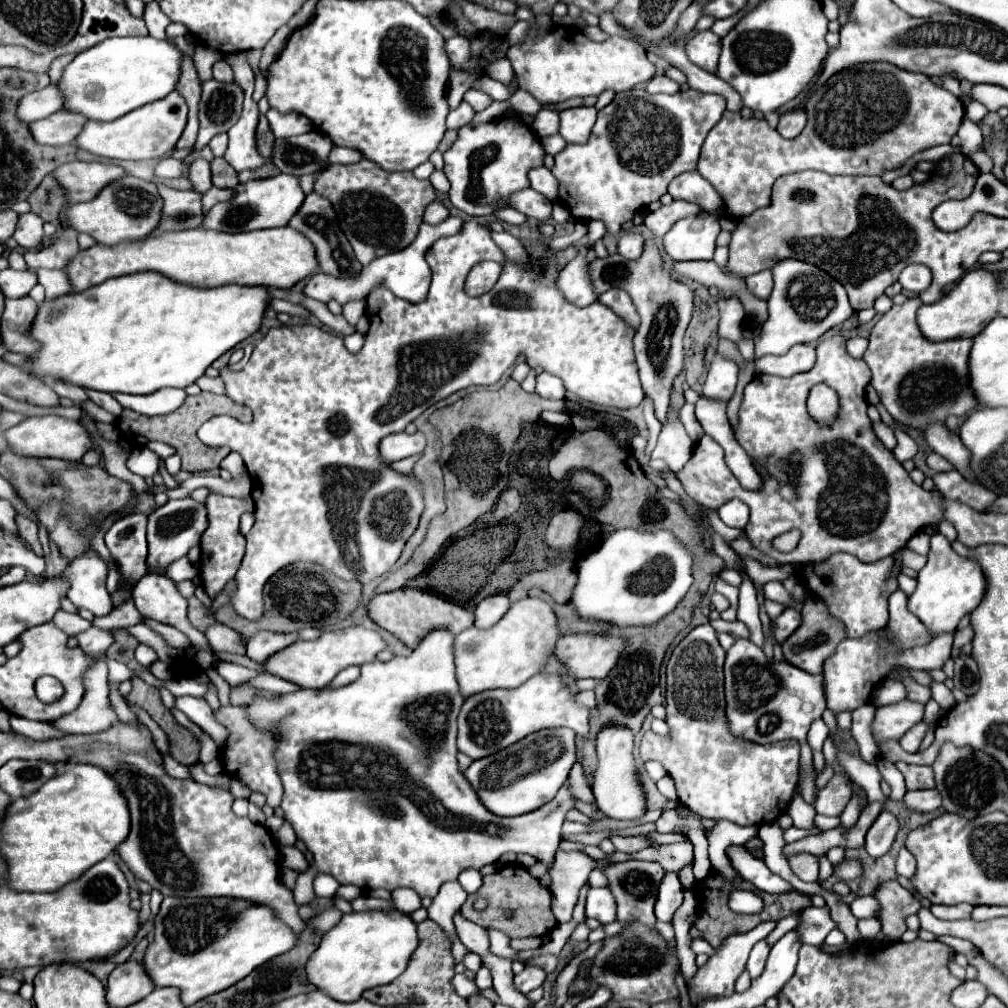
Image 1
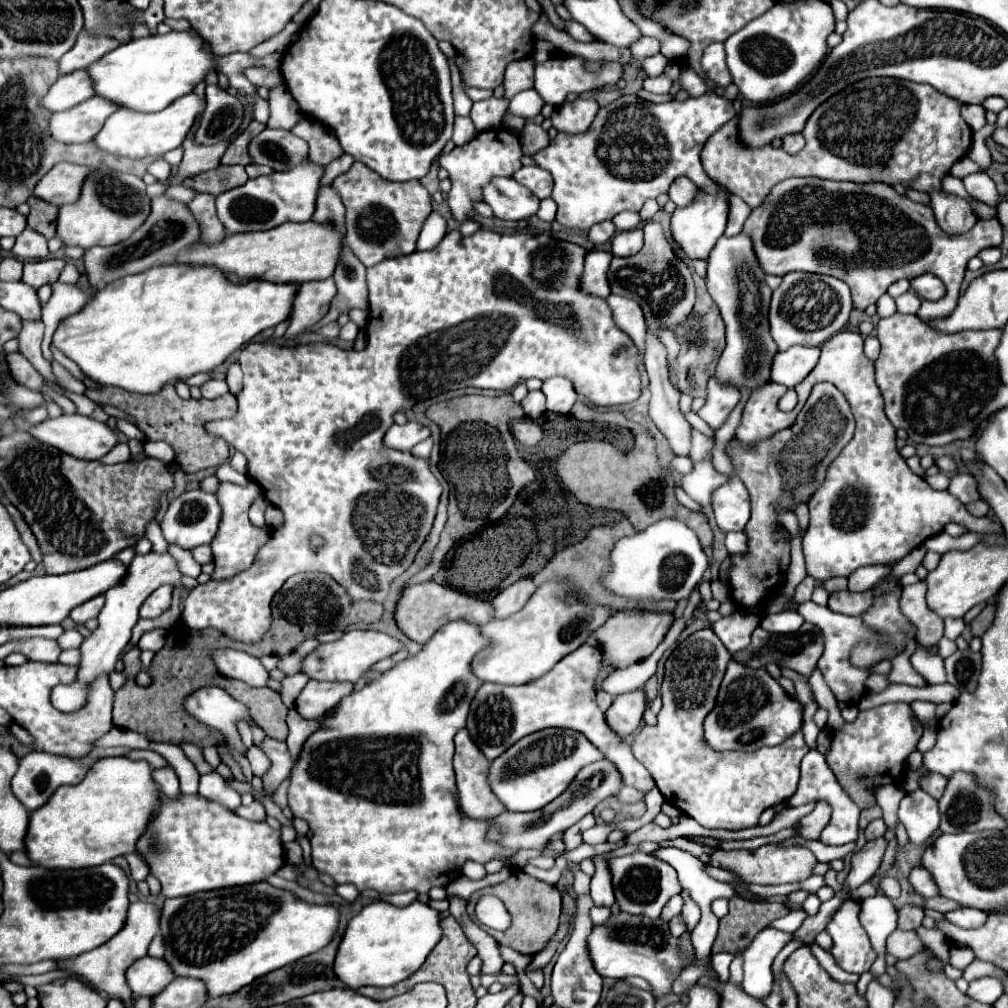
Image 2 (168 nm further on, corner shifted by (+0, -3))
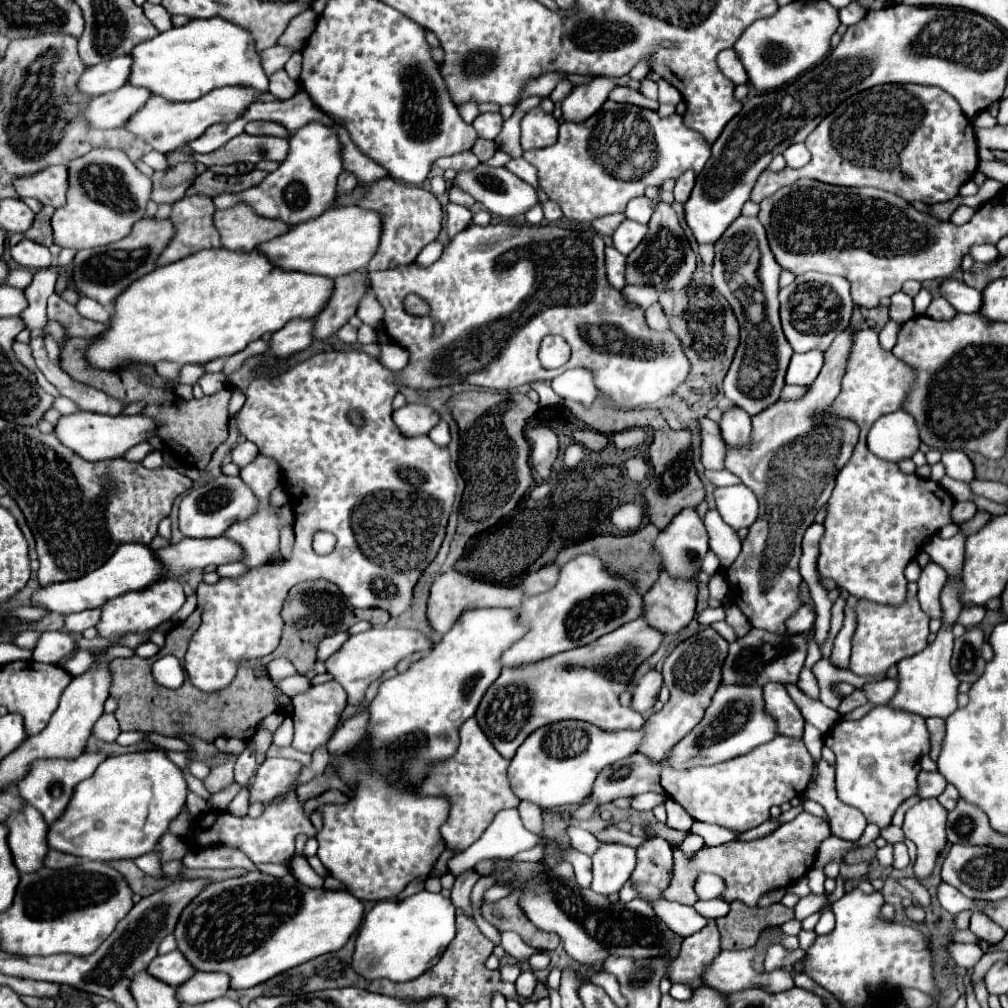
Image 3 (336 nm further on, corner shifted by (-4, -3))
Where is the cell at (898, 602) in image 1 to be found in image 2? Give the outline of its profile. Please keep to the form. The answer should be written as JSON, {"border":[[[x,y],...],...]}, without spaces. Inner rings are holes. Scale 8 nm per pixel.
{"border":[[[919,581],[911,587],[903,587],[901,613],[907,615],[909,623],[915,627],[915,641],[929,643],[933,647],[943,637],[943,619],[935,615],[925,603],[925,583]]]}

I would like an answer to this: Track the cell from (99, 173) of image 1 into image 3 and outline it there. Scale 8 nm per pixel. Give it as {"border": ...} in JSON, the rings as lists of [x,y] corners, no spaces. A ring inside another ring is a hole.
{"border":[[[51,165],[27,177],[15,177],[13,187],[21,199],[35,197],[51,207],[61,207],[67,195],[67,167]]]}

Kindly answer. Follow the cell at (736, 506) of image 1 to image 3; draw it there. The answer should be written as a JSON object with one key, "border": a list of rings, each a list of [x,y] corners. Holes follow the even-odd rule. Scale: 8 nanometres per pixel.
{"border":[[[733,485],[733,487],[719,487],[715,489],[715,501],[717,509],[727,525],[733,529],[751,527],[759,513],[759,503],[753,495],[753,491],[745,485]]]}

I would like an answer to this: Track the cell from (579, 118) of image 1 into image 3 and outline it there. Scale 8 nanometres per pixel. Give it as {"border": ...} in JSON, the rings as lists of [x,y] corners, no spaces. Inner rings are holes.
{"border":[[[593,77],[589,83],[573,87],[571,95],[567,95],[561,105],[563,119],[575,123],[589,119],[607,101],[607,95],[613,87],[617,87],[617,83],[609,77]]]}

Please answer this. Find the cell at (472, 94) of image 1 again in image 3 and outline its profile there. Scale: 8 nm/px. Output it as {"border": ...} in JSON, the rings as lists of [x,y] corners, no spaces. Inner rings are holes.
{"border":[[[483,113],[475,119],[473,123],[475,131],[479,137],[483,139],[489,139],[493,141],[499,133],[501,133],[501,127],[503,127],[503,117],[499,113]]]}

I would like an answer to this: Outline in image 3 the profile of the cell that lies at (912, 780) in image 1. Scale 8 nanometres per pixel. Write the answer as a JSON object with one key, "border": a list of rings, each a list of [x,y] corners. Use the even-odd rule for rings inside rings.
{"border":[[[947,785],[947,789],[937,799],[945,809],[951,811],[951,809],[955,809],[955,803],[959,801],[959,791],[955,789],[955,785]]]}

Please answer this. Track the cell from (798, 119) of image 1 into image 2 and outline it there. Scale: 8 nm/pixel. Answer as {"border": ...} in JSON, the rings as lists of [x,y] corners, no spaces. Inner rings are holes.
{"border":[[[791,133],[791,135],[785,135],[783,137],[783,149],[787,153],[797,153],[801,151],[805,145],[805,139],[803,139],[803,133]]]}

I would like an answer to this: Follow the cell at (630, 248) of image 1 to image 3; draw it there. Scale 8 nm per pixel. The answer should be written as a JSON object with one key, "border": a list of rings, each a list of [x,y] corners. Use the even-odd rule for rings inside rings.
{"border":[[[625,219],[617,229],[615,233],[611,235],[613,239],[613,247],[623,253],[623,255],[629,255],[639,243],[641,239],[645,237],[647,233],[647,225],[641,225],[637,221],[631,221],[631,219]]]}

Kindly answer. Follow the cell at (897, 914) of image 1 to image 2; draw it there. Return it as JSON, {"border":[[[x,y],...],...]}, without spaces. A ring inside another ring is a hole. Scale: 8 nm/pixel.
{"border":[[[903,905],[899,911],[899,923],[897,923],[897,929],[901,931],[911,931],[911,929],[917,929],[923,921],[923,911],[921,907],[915,907],[915,905]]]}

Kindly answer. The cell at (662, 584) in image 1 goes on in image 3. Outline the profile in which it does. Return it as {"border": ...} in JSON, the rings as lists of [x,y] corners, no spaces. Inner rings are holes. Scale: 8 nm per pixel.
{"border":[[[687,507],[679,515],[673,517],[673,521],[657,535],[655,547],[661,555],[661,567],[669,571],[671,577],[683,577],[683,579],[695,579],[701,571],[701,561],[709,549],[709,535],[703,525],[703,517],[697,513],[697,509]]]}

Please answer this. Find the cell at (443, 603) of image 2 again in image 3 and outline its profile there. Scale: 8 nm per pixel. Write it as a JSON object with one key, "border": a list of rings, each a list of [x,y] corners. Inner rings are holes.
{"border":[[[455,569],[443,573],[433,585],[431,585],[431,597],[429,597],[429,609],[427,609],[427,617],[429,623],[435,631],[439,633],[447,633],[455,621],[459,619],[459,615],[467,609],[479,609],[479,607],[519,607],[523,601],[523,591],[521,587],[501,587],[495,583],[487,583],[487,581],[479,581],[473,579],[469,575],[463,575]]]}

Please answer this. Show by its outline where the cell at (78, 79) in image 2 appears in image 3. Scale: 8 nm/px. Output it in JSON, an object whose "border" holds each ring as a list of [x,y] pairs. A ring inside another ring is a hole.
{"border":[[[121,55],[105,63],[97,63],[93,67],[87,67],[87,71],[81,75],[77,89],[85,95],[97,97],[107,91],[115,91],[127,83],[131,73],[131,55]]]}

